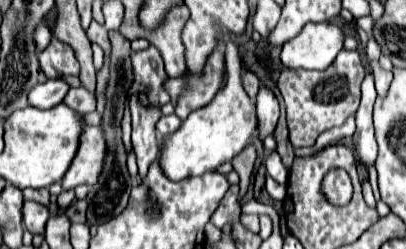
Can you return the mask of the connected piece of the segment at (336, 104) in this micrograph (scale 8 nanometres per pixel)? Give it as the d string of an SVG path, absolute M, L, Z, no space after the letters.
M343 50L335 62L323 72L283 70L279 76L279 92L287 108L287 126L293 146L313 146L323 130L341 126L349 114L357 110L361 98L361 80L367 76L359 52Z

